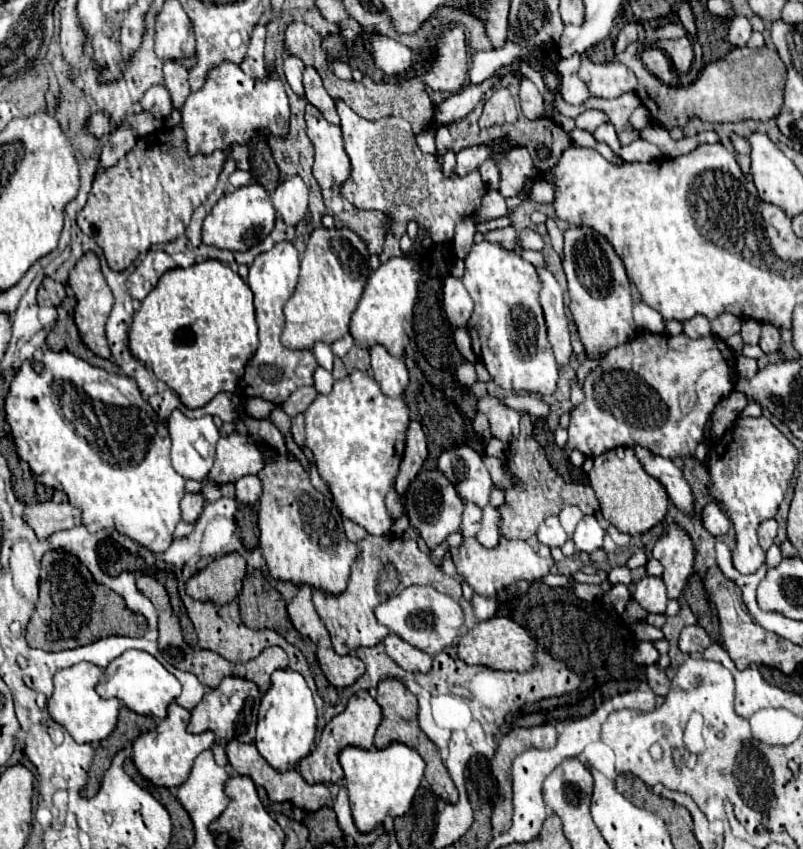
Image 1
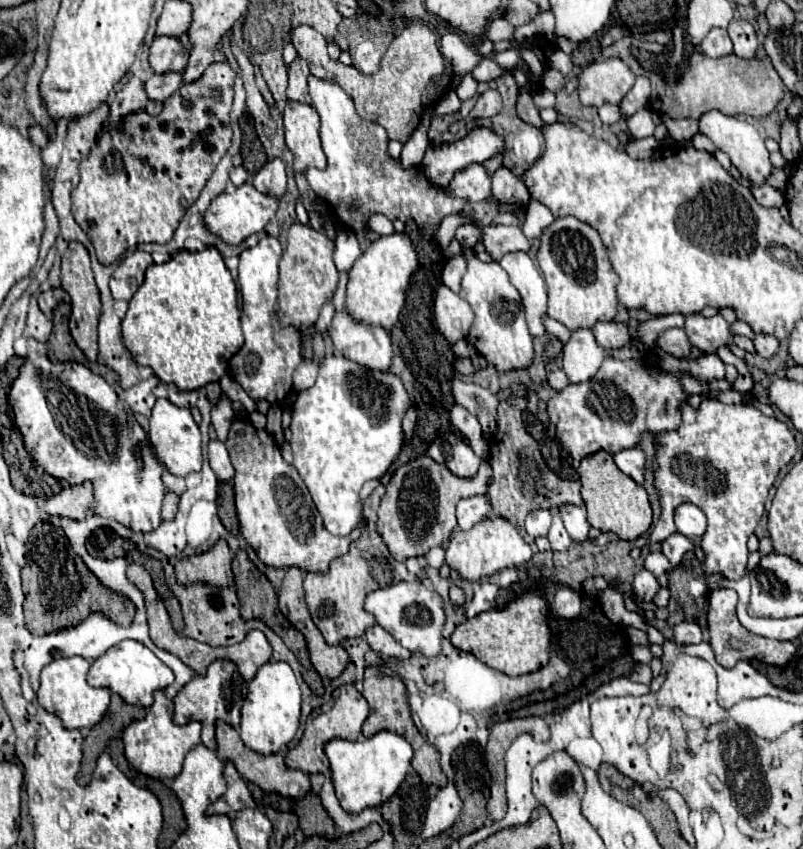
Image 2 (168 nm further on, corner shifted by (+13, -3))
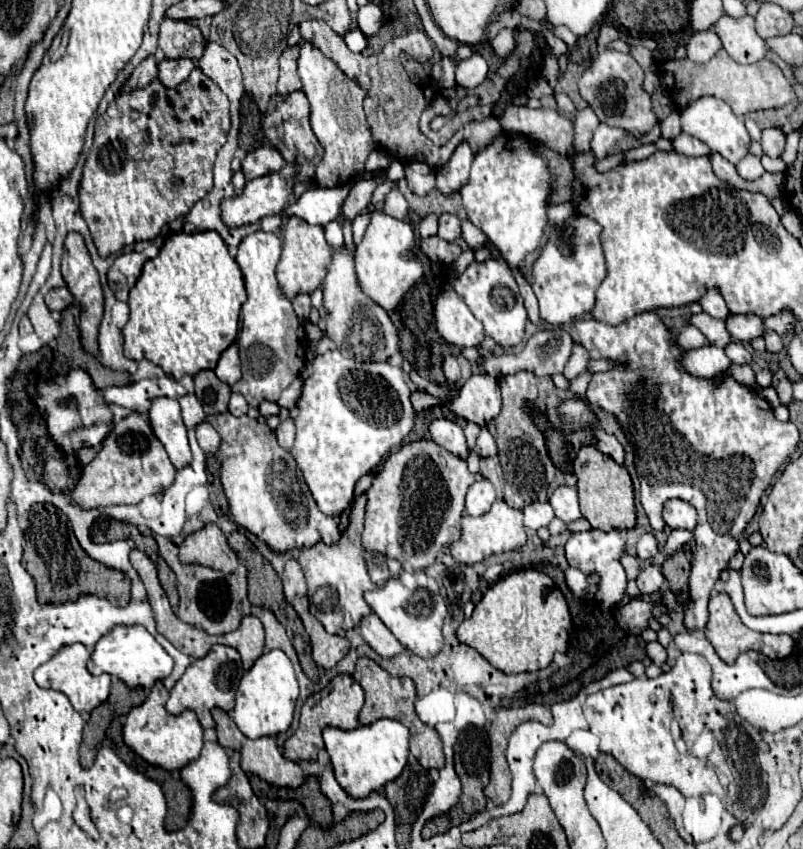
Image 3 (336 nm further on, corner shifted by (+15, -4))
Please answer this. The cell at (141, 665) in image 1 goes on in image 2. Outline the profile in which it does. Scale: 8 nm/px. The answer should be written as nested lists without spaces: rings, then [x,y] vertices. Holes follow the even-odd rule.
[[[123,639],[93,661],[93,665],[89,667],[87,681],[89,681],[89,685],[107,687],[107,689],[119,693],[131,705],[149,707],[153,703],[153,693],[157,689],[165,689],[167,685],[171,685],[173,671],[143,643],[139,643],[135,639]]]

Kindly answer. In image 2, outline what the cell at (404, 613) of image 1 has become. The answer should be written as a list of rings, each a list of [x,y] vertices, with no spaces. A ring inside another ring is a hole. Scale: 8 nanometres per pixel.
[[[401,581],[397,585],[377,589],[367,595],[365,609],[373,613],[377,623],[411,653],[419,651],[425,657],[437,657],[441,653],[441,631],[445,623],[443,599],[437,591],[429,589],[427,585],[421,585],[421,581]]]

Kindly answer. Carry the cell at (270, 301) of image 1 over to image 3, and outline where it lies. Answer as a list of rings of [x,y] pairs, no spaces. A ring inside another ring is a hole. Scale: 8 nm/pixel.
[[[253,232],[241,244],[237,252],[237,264],[243,272],[247,300],[241,308],[241,330],[239,330],[239,356],[241,356],[241,380],[233,386],[247,398],[249,406],[259,406],[263,400],[277,402],[281,392],[299,376],[299,368],[305,364],[307,338],[300,320],[297,320],[291,300],[281,296],[275,278],[275,266],[281,256],[281,242],[275,234]]]

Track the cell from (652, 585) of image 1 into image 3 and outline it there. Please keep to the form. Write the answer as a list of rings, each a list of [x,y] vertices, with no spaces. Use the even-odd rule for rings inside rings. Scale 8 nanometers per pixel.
[[[653,564],[645,566],[645,568],[639,572],[639,576],[637,576],[637,588],[641,590],[643,596],[649,596],[649,594],[661,590],[663,584],[665,584],[663,572],[661,572],[659,566],[653,566]]]

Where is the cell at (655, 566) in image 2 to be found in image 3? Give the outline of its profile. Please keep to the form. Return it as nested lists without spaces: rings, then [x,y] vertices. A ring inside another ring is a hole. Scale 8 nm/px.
[[[673,530],[669,534],[669,538],[667,538],[667,544],[663,548],[663,554],[665,556],[673,554],[673,550],[679,550],[683,544],[687,544],[691,540],[691,536],[693,536],[693,532],[689,532],[689,530]]]

